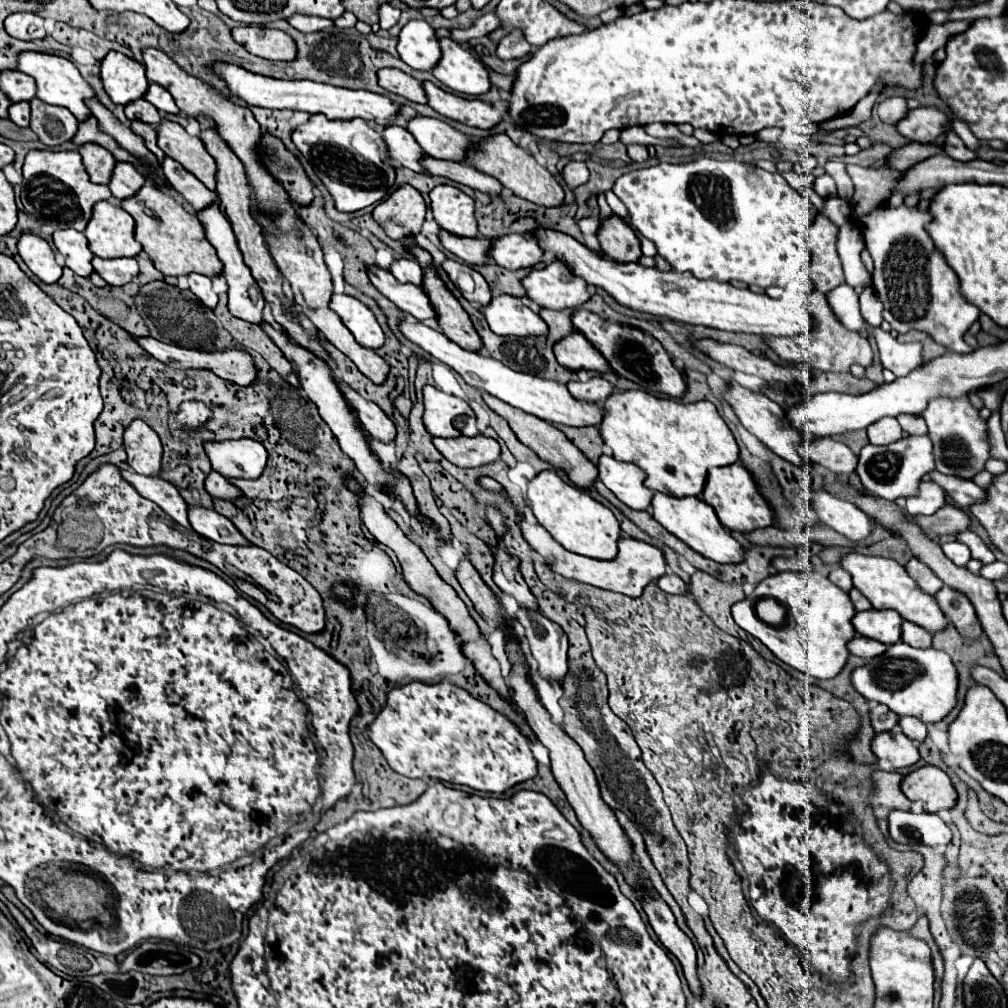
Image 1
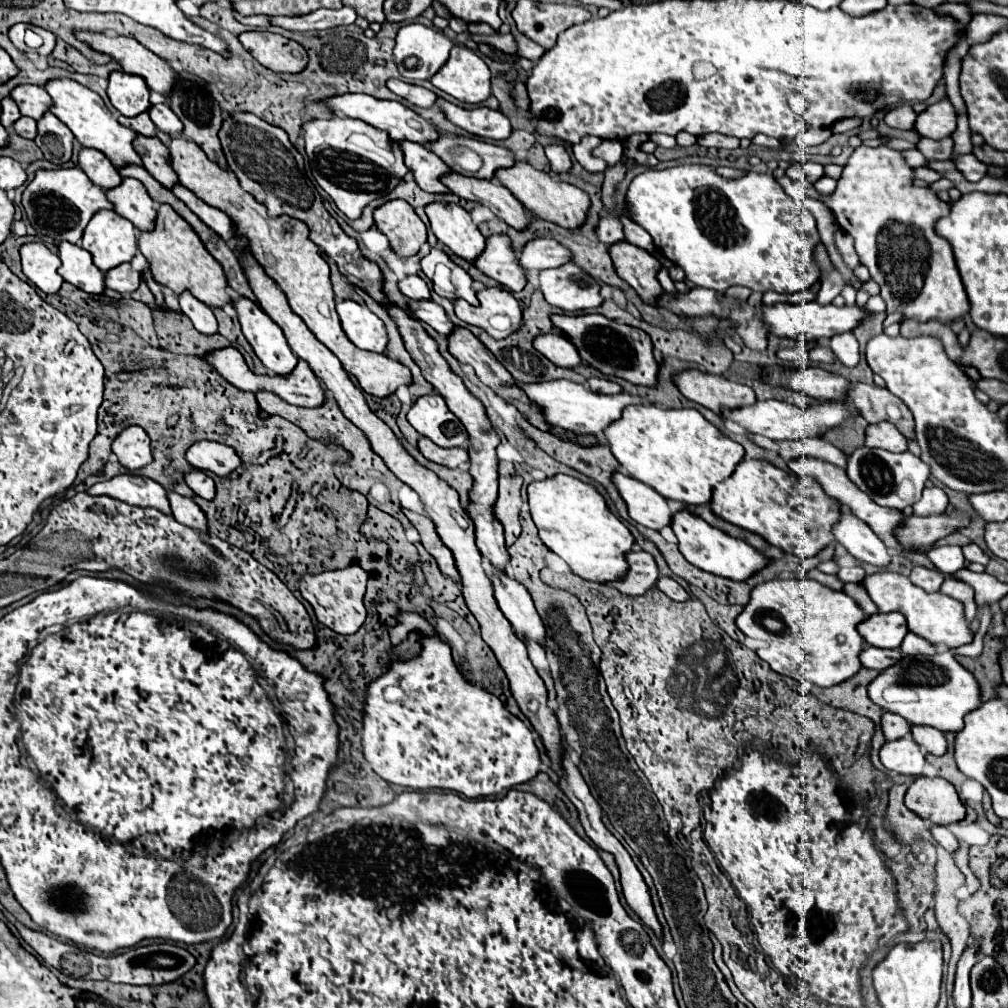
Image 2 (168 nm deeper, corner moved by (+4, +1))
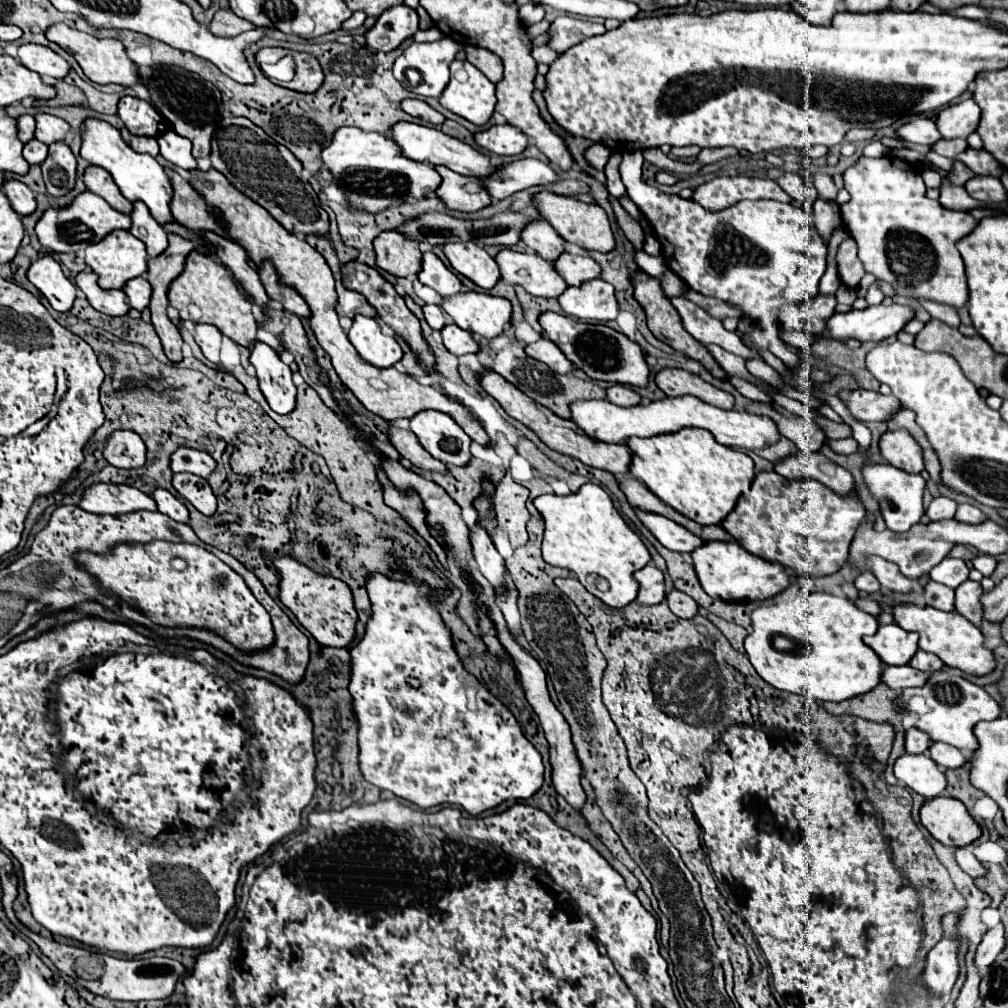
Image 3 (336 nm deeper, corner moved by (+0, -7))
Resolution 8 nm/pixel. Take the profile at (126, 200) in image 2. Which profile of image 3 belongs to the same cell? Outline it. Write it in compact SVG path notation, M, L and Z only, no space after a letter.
M142 201L134 203L130 233L134 237L138 237L140 241L144 241L150 257L162 255L162 251L166 251L166 247L168 247L166 231L152 219L150 211L146 209L146 205L142 205Z

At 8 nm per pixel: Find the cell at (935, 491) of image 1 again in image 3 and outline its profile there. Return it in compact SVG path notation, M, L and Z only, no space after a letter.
M936 497L936 499L930 503L928 511L926 511L926 515L930 517L930 521L952 519L954 513L956 513L956 501L952 501L952 499L948 499L948 497Z

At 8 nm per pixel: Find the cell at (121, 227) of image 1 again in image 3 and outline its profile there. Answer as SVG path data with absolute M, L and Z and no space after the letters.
M114 231L106 235L100 243L86 247L86 265L98 275L98 283L102 289L124 289L124 285L132 277L140 277L148 269L148 253L140 239L136 239L130 231Z

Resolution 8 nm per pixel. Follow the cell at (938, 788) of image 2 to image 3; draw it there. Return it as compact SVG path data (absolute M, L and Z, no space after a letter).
M936 797L920 809L922 825L936 841L950 847L966 847L982 835L980 825L966 811L964 803L952 797Z

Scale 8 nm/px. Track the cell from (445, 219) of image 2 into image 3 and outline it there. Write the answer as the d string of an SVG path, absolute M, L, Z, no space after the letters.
M472 241L448 243L444 245L444 255L456 273L464 275L482 289L492 289L500 279L496 261Z

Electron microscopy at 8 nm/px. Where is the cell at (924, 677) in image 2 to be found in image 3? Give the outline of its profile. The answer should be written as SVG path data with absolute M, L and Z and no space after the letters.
M936 671L930 681L920 687L920 689L904 689L898 703L904 703L908 699L912 699L914 695L922 695L926 699L926 705L930 707L930 711L926 715L918 715L916 719L916 727L926 731L932 741L942 741L948 745L954 745L958 749L966 749L966 751L976 751L978 749L978 741L974 731L974 725L978 721L994 721L1002 715L1000 705L978 685L966 681L964 677L958 675L950 675L946 671Z

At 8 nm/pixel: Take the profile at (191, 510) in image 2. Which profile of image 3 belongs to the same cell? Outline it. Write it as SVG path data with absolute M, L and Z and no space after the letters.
M158 487L150 493L150 497L154 497L156 501L156 511L160 511L162 515L168 515L178 523L188 523L188 509L170 491Z

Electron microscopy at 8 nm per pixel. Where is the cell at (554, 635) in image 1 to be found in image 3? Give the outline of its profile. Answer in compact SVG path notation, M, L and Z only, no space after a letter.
M482 525L470 527L470 545L474 551L474 561L476 561L478 571L490 581L490 585L496 591L504 591L506 567L504 567L502 557L496 551L490 535L486 533L486 529L482 529Z

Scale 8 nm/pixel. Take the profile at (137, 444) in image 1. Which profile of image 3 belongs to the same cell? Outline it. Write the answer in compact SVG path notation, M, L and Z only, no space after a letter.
M118 429L108 435L104 459L120 469L138 469L146 463L146 445L134 431Z

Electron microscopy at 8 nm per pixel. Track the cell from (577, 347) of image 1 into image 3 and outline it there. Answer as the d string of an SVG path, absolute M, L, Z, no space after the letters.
M540 337L536 343L526 345L524 351L528 357L546 363L554 373L570 373L572 371L572 363L566 359L566 355L554 343L550 343L546 337Z

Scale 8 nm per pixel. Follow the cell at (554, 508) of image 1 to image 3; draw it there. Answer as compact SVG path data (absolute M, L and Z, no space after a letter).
M586 483L578 493L566 497L540 495L534 499L534 505L546 521L542 539L542 557L546 563L572 571L586 591L612 609L622 609L636 599L638 581L634 579L634 571L646 567L652 557L600 485Z

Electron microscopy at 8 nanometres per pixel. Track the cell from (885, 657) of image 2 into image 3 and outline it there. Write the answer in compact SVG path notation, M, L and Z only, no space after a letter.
M886 665L886 667L884 667L884 675L882 675L882 683L886 683L890 689L902 691L902 689L906 689L906 687L920 687L920 685L924 685L930 677L932 677L932 673L916 671L916 669L912 669L910 665L902 665L902 667Z

